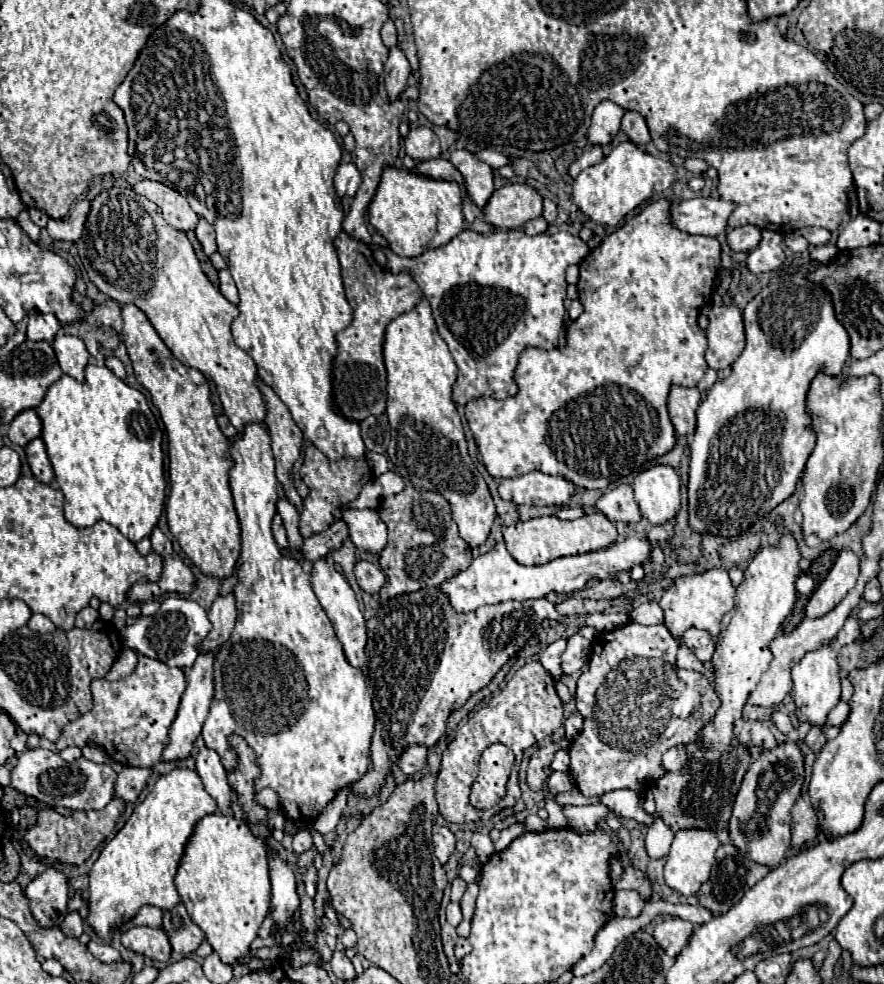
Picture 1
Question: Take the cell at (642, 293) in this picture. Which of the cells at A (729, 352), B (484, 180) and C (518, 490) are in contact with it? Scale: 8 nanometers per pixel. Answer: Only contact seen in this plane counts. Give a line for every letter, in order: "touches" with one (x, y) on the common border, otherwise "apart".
A: touches (705, 349)
B: apart
C: touches (541, 472)

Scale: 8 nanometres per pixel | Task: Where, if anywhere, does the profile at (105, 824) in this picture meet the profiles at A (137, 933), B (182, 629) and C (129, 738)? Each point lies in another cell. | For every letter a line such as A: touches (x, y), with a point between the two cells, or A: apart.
A: apart
B: apart
C: apart

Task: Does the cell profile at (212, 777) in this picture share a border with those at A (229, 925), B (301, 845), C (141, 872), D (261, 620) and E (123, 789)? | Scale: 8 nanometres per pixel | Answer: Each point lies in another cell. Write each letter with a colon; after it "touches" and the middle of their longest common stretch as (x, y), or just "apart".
A: touches (222, 814)
B: apart
C: touches (206, 790)
D: touches (219, 757)
E: apart

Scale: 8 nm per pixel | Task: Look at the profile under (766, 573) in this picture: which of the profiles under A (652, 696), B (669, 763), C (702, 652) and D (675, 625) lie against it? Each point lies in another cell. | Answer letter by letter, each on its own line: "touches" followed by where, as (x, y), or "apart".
A: touches (711, 717)
B: touches (684, 755)
C: touches (713, 651)
D: touches (725, 614)

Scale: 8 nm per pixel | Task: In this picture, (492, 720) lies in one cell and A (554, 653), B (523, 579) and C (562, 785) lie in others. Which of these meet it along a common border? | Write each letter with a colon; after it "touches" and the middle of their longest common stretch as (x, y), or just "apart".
A: touches (546, 670)
B: apart
C: apart

